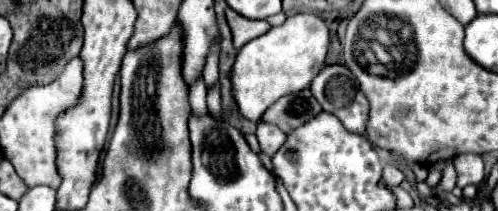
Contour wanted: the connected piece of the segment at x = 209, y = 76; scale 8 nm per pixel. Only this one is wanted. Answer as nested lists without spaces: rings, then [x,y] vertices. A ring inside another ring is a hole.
[[[220,38],[216,42],[216,46],[212,46],[212,50],[208,54],[208,60],[206,60],[206,66],[204,66],[206,90],[210,90],[210,86],[214,86],[216,80],[218,80],[218,54],[220,54]]]

